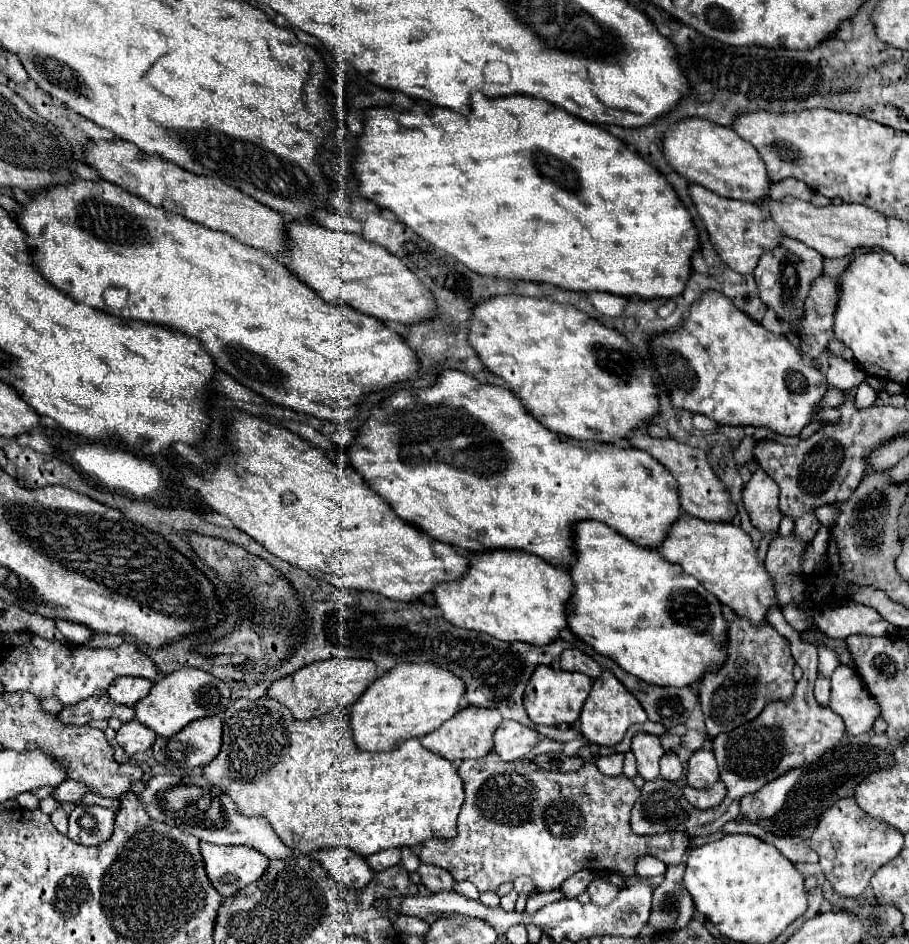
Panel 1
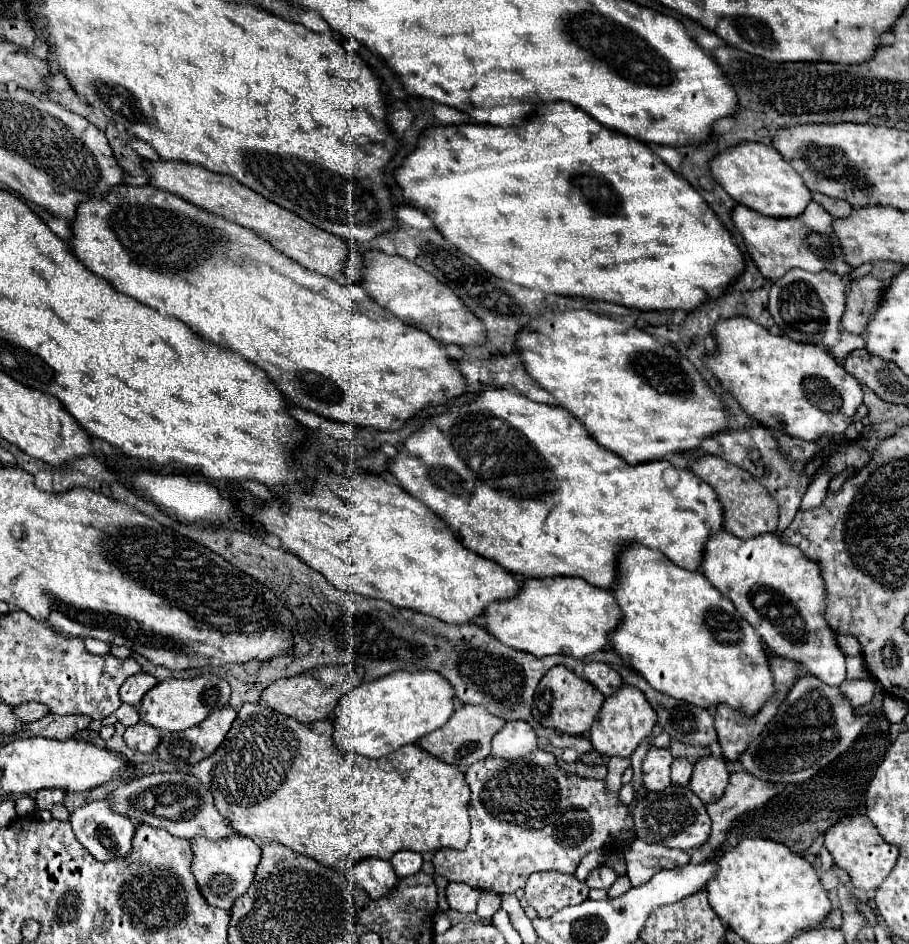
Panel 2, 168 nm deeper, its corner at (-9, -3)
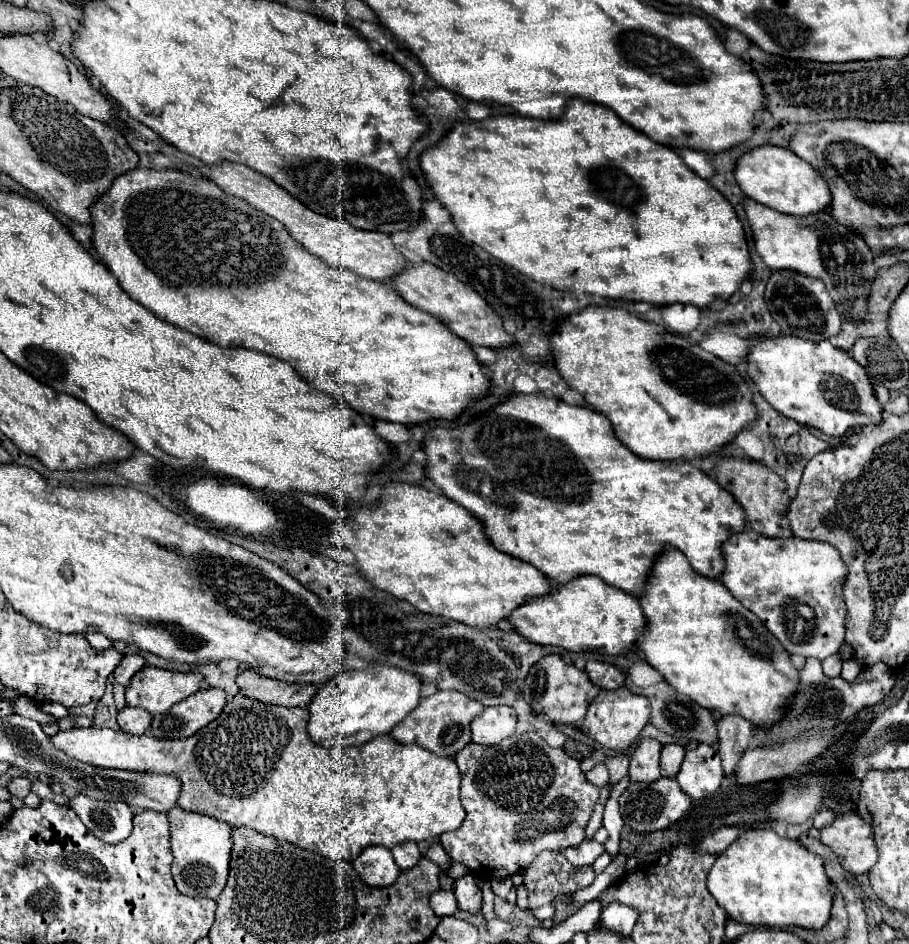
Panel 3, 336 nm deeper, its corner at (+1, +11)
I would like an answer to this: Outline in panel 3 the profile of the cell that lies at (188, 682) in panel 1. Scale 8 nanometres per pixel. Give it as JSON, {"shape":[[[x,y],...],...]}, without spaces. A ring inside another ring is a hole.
{"shape":[[[144,666],[126,688],[126,704],[140,706],[150,714],[162,714],[190,694],[208,688],[200,672],[174,672]]]}

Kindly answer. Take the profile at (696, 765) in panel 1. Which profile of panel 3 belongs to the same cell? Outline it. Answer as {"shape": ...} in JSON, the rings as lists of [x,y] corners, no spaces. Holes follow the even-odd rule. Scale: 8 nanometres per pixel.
{"shape":[[[698,744],[694,750],[686,750],[684,762],[676,776],[680,788],[694,800],[714,794],[724,778],[720,756],[714,746]]]}

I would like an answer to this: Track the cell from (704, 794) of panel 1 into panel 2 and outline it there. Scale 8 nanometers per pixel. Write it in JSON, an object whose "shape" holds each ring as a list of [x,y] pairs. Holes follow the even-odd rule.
{"shape":[[[744,770],[734,772],[734,774],[730,776],[730,784],[728,784],[724,796],[722,796],[718,802],[706,806],[708,816],[710,816],[710,820],[712,820],[712,834],[710,834],[710,840],[708,840],[704,846],[700,846],[700,848],[696,848],[696,850],[690,852],[692,862],[706,862],[706,858],[716,858],[716,856],[718,856],[718,846],[724,842],[724,832],[732,826],[732,822],[734,822],[740,814],[764,806],[764,804],[766,804],[772,796],[776,796],[776,794],[778,794],[778,786],[776,786],[776,784],[766,782],[766,780],[760,780],[760,778],[754,778],[750,772],[744,772]]]}

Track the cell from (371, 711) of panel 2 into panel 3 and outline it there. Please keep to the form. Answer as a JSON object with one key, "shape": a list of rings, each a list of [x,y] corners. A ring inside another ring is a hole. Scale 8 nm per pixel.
{"shape":[[[370,664],[364,670],[342,672],[324,684],[312,698],[308,706],[308,734],[324,748],[362,746],[380,734],[388,734],[398,722],[402,722],[420,704],[420,690],[420,676],[412,676],[412,672],[404,672],[388,664]]]}

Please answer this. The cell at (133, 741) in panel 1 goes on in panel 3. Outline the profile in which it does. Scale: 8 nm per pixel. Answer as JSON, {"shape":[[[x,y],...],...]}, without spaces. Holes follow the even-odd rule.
{"shape":[[[126,706],[124,710],[118,712],[118,724],[124,732],[128,734],[134,734],[134,736],[140,736],[140,734],[146,734],[148,728],[150,728],[150,720],[152,716],[148,712],[144,712],[142,708],[130,708]]]}

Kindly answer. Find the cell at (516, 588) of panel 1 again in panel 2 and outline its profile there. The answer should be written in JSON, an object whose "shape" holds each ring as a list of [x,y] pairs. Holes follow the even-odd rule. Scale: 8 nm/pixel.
{"shape":[[[530,578],[530,580],[522,580],[522,590],[514,600],[510,598],[506,602],[496,602],[494,606],[490,606],[490,610],[486,610],[484,614],[484,620],[488,630],[494,636],[498,636],[502,644],[512,646],[516,650],[530,652],[538,658],[552,654],[584,658],[594,652],[612,648],[610,632],[616,630],[616,626],[622,622],[622,610],[616,598],[608,590],[590,586],[582,578],[546,578],[546,580]]]}

